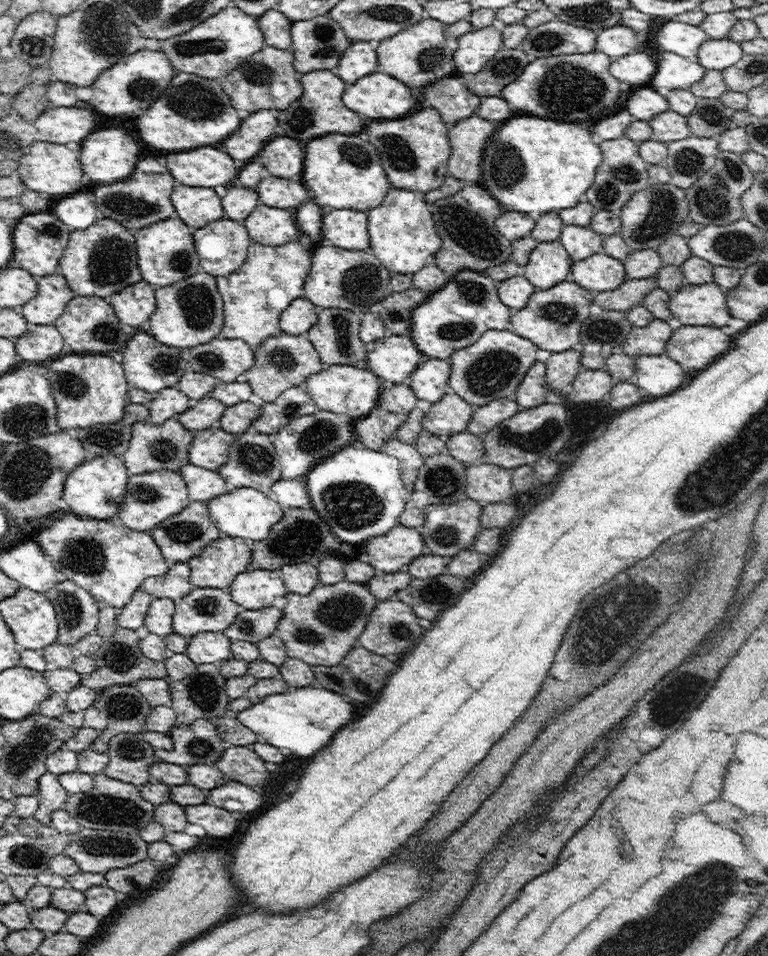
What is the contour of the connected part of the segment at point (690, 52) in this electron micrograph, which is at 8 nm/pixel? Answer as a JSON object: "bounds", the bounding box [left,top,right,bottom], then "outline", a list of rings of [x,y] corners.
{"bounds":[657,19,707,59],"outline":[[[676,19],[664,23],[657,34],[657,45],[663,51],[674,52],[695,59],[700,46],[707,40],[700,26],[678,22]]]}

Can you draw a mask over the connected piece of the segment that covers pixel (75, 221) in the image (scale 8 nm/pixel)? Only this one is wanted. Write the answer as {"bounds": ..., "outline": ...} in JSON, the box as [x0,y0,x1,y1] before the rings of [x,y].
{"bounds":[52,194,99,231],"outline":[[[75,194],[55,202],[52,210],[70,231],[86,230],[97,221],[99,212],[92,196]]]}

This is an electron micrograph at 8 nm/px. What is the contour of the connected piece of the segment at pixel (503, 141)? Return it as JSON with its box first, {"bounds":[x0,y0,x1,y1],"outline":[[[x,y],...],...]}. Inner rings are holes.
{"bounds":[481,116,602,219],"outline":[[[514,116],[512,120],[509,119],[497,127],[485,144],[481,172],[484,186],[498,202],[536,219],[550,211],[559,212],[563,208],[576,206],[578,198],[595,181],[595,174],[602,159],[602,151],[592,142],[590,132],[580,128],[578,124],[552,122],[536,116]]]}

